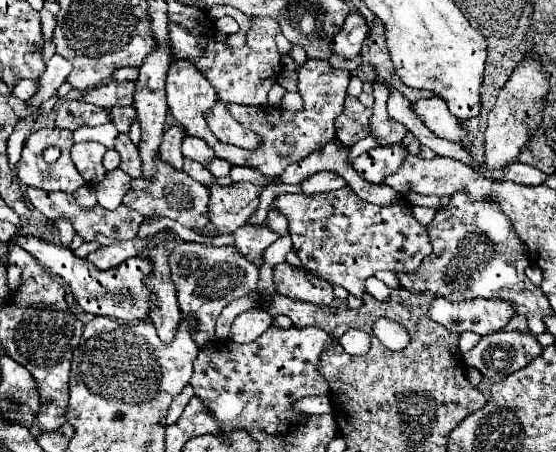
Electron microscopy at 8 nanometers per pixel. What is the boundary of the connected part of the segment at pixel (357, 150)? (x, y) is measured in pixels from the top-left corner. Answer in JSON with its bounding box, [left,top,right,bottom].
[348,136,377,162]

